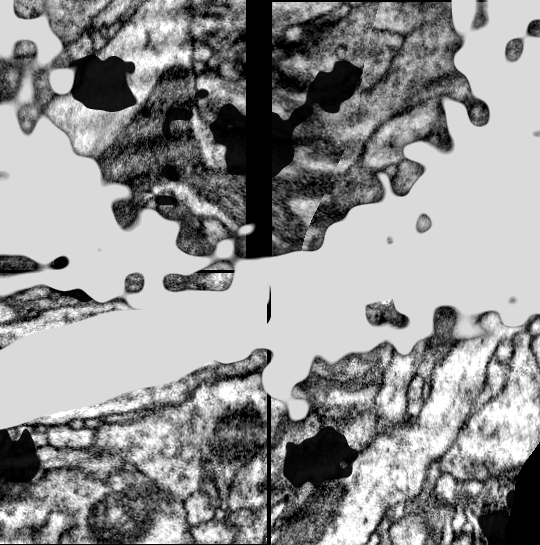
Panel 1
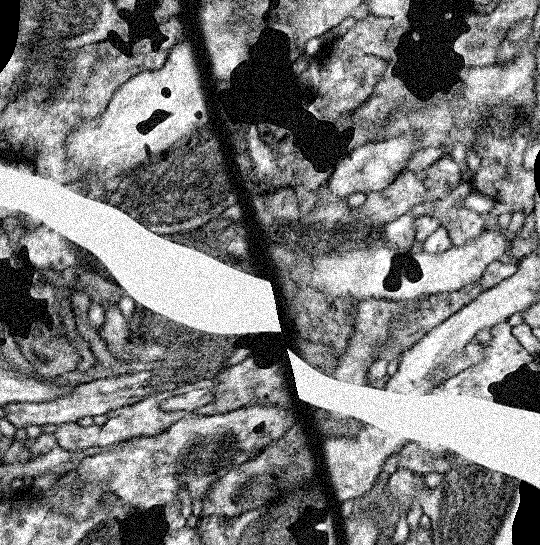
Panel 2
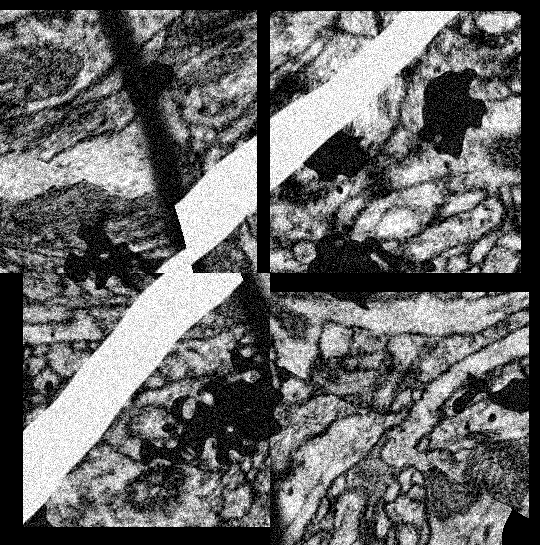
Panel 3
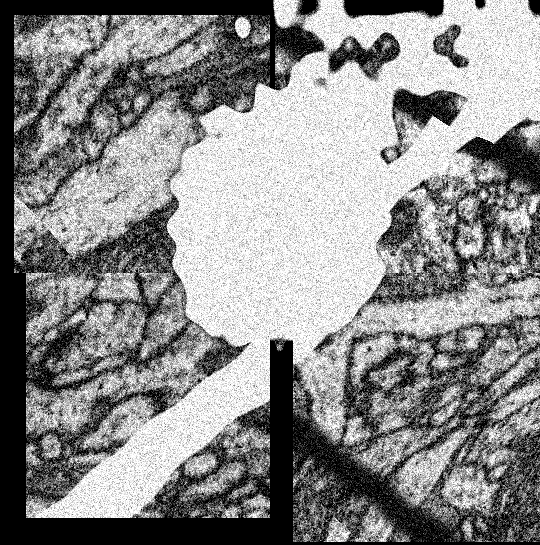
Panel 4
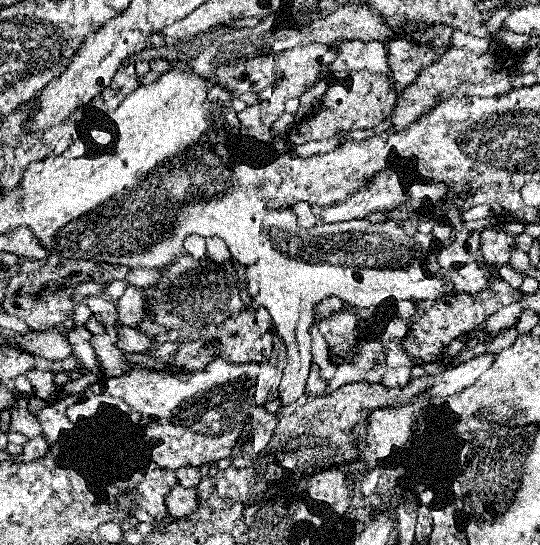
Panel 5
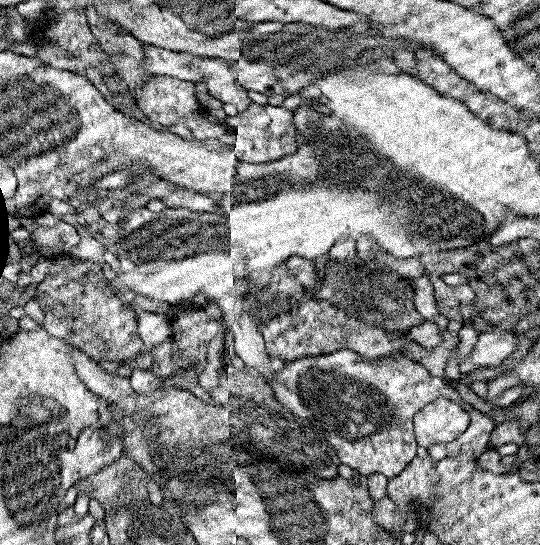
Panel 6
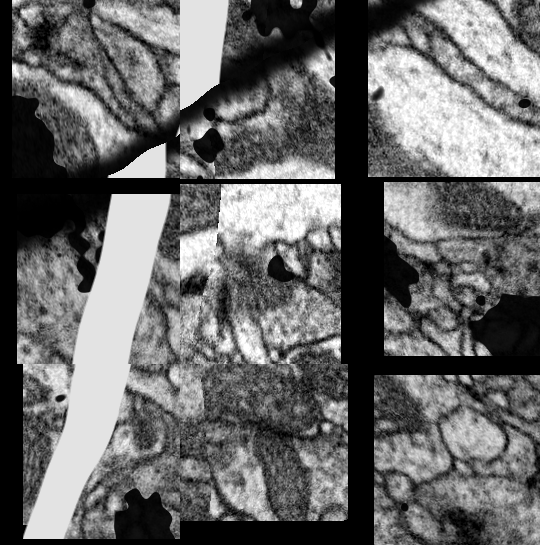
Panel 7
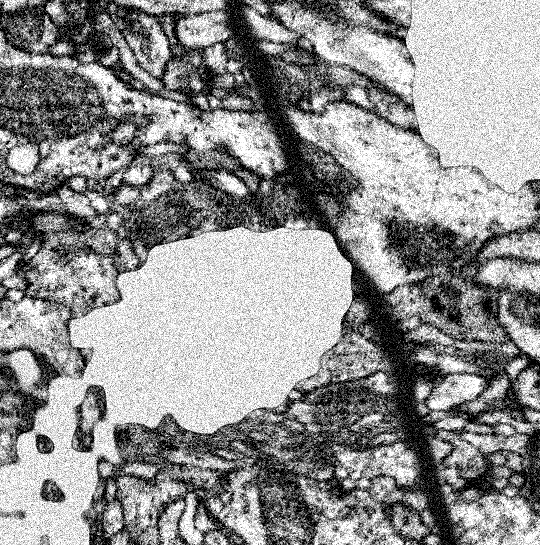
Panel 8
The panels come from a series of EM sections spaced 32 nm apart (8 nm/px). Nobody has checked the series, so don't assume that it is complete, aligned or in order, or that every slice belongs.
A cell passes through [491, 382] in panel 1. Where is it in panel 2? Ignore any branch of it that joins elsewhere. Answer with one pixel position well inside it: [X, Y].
[473, 353]

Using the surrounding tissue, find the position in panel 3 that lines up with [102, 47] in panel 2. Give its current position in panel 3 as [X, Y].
[63, 109]

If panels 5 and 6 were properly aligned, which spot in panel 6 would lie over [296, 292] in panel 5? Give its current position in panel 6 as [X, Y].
[249, 238]

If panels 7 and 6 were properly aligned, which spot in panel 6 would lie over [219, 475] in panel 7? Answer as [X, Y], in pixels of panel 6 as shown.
[201, 535]

